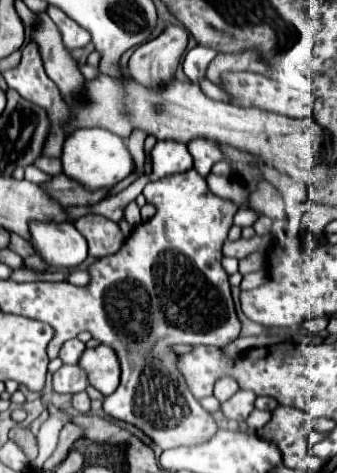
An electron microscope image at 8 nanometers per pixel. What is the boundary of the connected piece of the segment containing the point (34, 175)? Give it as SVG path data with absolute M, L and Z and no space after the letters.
M30 165L30 167L26 167L26 177L24 177L24 179L26 179L26 181L32 181L32 183L36 183L36 185L40 185L40 183L48 181L50 175L46 175L46 173L42 173L40 169L36 169L34 165Z

